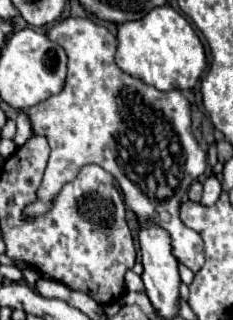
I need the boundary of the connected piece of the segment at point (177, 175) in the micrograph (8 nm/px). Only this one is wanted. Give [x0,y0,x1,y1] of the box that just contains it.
[23,16,207,274]

